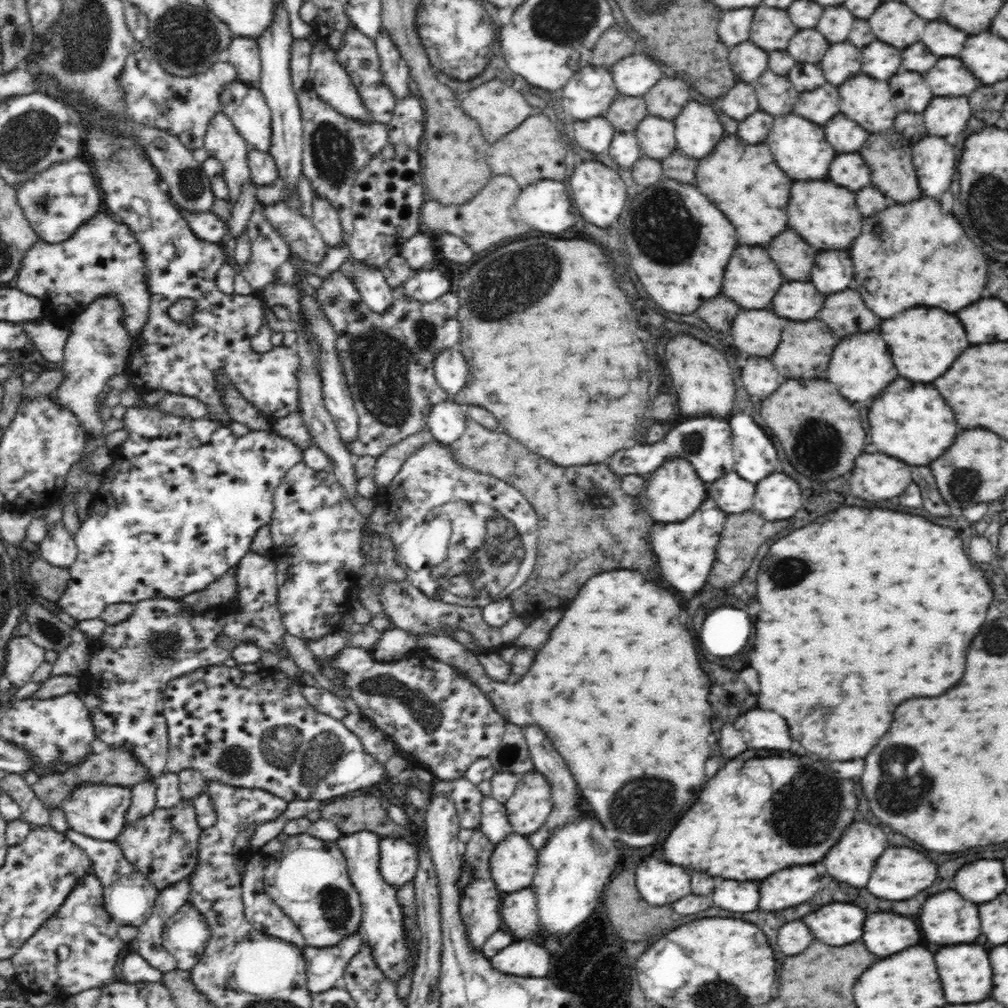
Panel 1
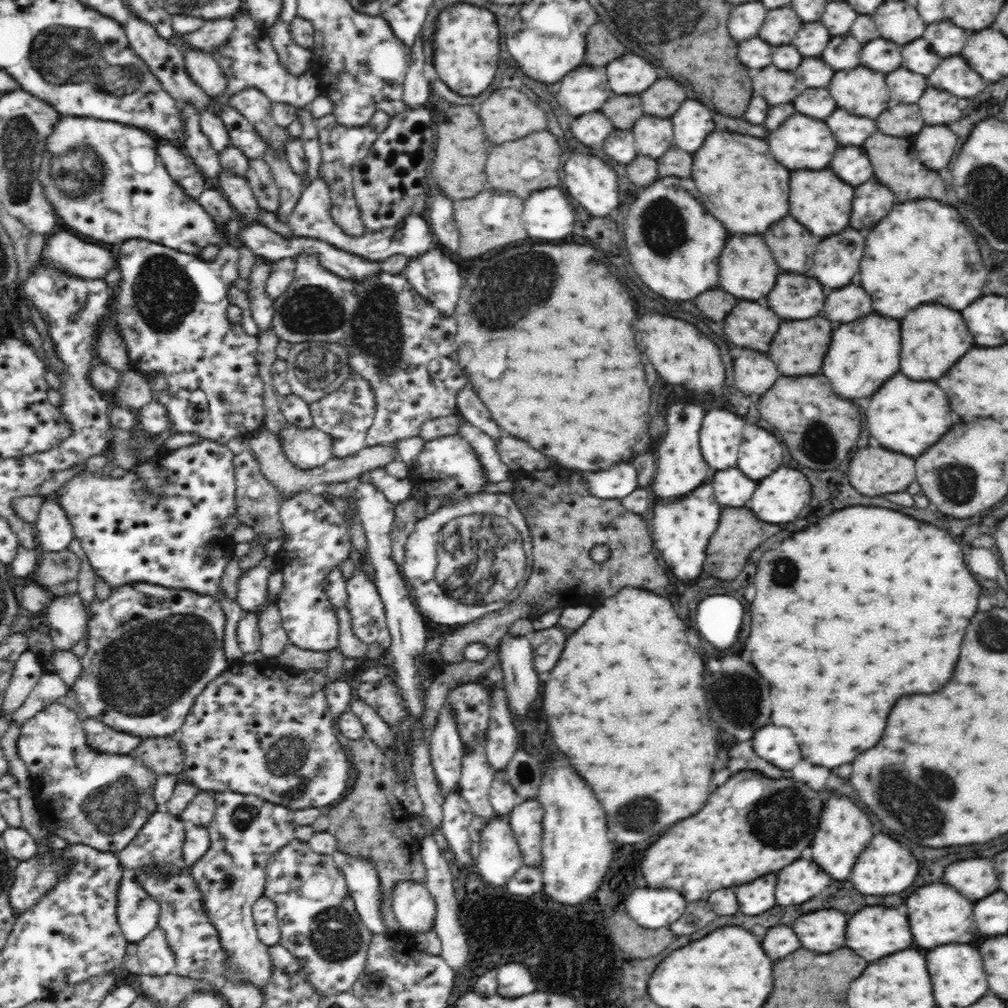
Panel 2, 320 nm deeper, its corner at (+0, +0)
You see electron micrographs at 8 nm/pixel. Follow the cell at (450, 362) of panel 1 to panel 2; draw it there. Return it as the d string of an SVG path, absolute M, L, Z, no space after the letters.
M467 387L458 390L456 404L458 412L463 415L463 418L476 428L483 430L492 440L496 441L506 435L498 427L498 424L492 420L492 414L488 414L488 408L476 396L476 391Z

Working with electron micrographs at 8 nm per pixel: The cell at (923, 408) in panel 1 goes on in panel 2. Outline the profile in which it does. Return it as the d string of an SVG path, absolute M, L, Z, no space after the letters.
M904 374L892 376L870 398L866 410L868 432L888 450L896 450L908 456L918 456L948 432L954 424L952 410L948 406L944 390L934 382L914 382Z

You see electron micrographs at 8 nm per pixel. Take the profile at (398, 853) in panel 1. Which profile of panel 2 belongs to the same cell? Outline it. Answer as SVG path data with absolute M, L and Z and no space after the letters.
M400 880L389 891L389 898L401 926L400 934L414 936L435 926L436 903L424 883Z

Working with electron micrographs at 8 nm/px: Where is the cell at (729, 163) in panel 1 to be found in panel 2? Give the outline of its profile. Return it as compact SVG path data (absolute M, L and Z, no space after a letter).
M712 132L694 154L692 178L700 190L700 202L734 234L762 234L770 224L788 214L790 170L774 160L760 138L734 132Z

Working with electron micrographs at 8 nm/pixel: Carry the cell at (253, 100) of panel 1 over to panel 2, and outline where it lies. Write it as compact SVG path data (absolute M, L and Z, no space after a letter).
M183 49L183 58L190 79L202 88L206 95L214 98L226 92L228 79L210 52Z

